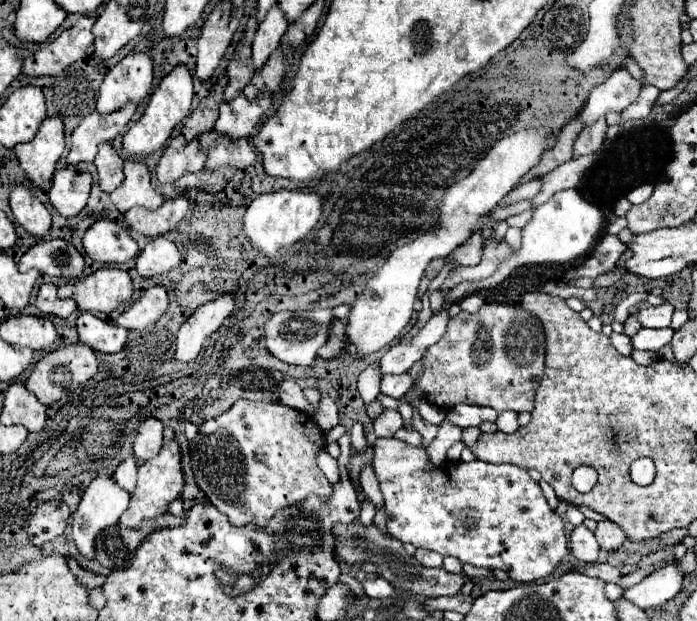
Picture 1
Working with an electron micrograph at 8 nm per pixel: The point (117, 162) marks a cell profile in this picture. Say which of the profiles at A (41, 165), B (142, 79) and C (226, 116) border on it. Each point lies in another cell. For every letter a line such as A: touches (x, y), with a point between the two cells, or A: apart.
A: apart
B: apart
C: apart

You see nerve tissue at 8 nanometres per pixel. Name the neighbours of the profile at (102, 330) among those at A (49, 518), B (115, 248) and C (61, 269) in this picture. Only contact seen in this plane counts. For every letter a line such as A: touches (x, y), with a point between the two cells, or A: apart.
A: apart
B: apart
C: apart

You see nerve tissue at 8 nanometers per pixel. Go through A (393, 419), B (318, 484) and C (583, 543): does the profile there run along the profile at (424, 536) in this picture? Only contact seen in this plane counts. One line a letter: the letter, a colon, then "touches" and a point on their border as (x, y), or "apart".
A: touches (385, 437)
B: apart
C: touches (568, 546)

